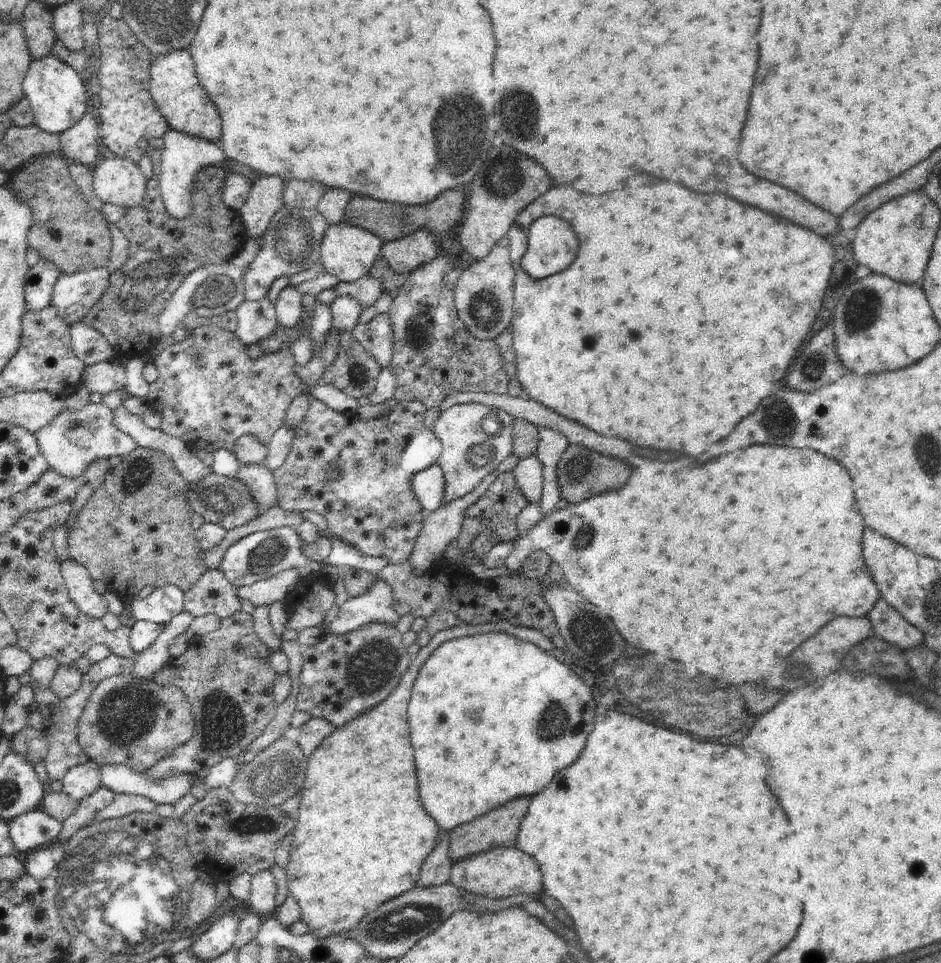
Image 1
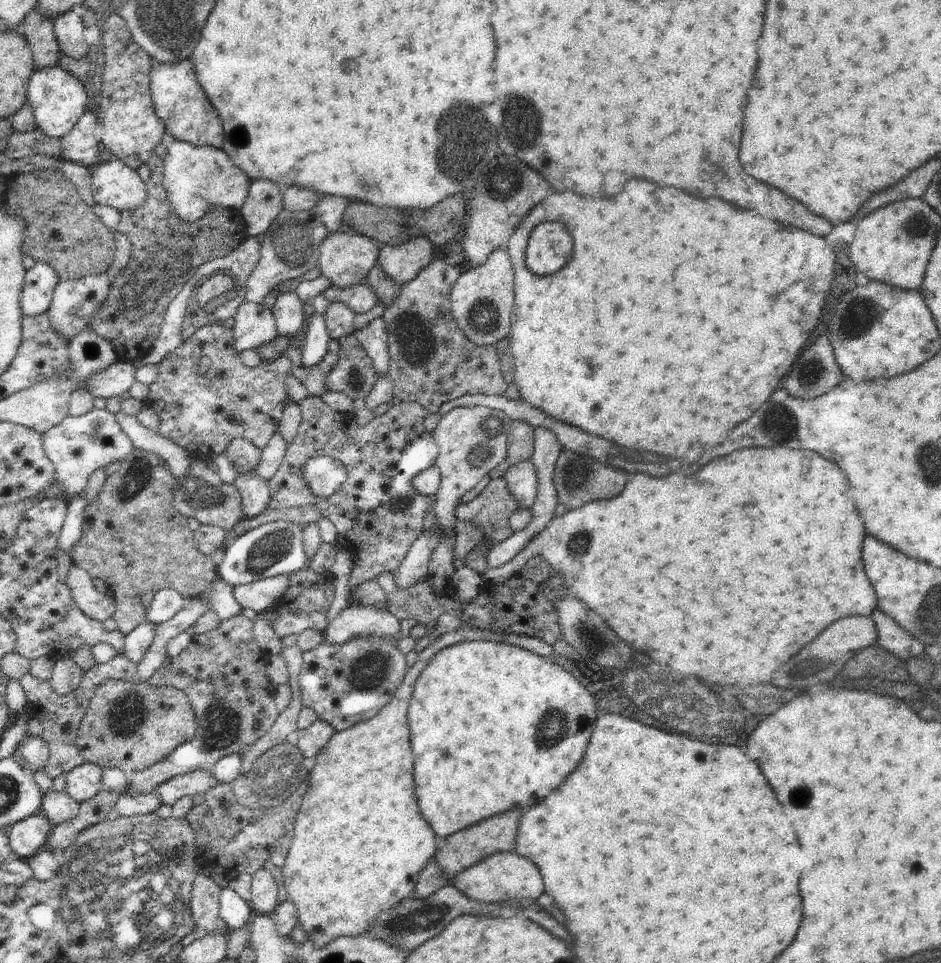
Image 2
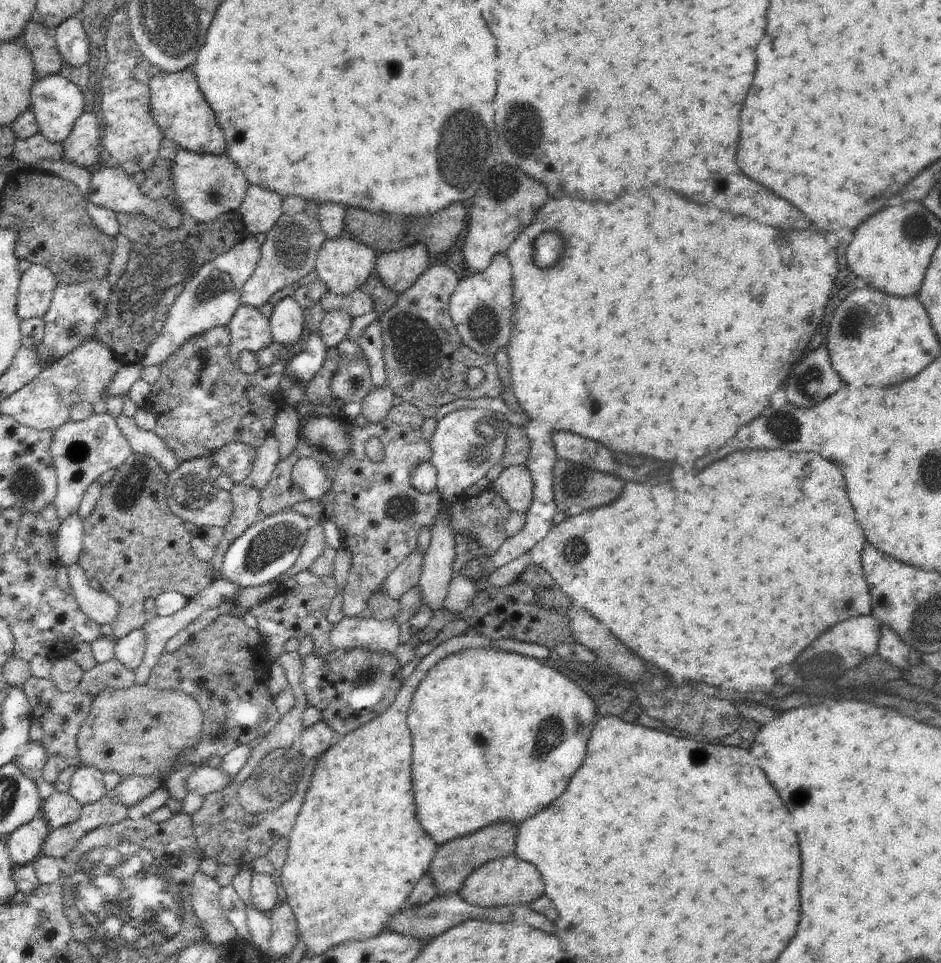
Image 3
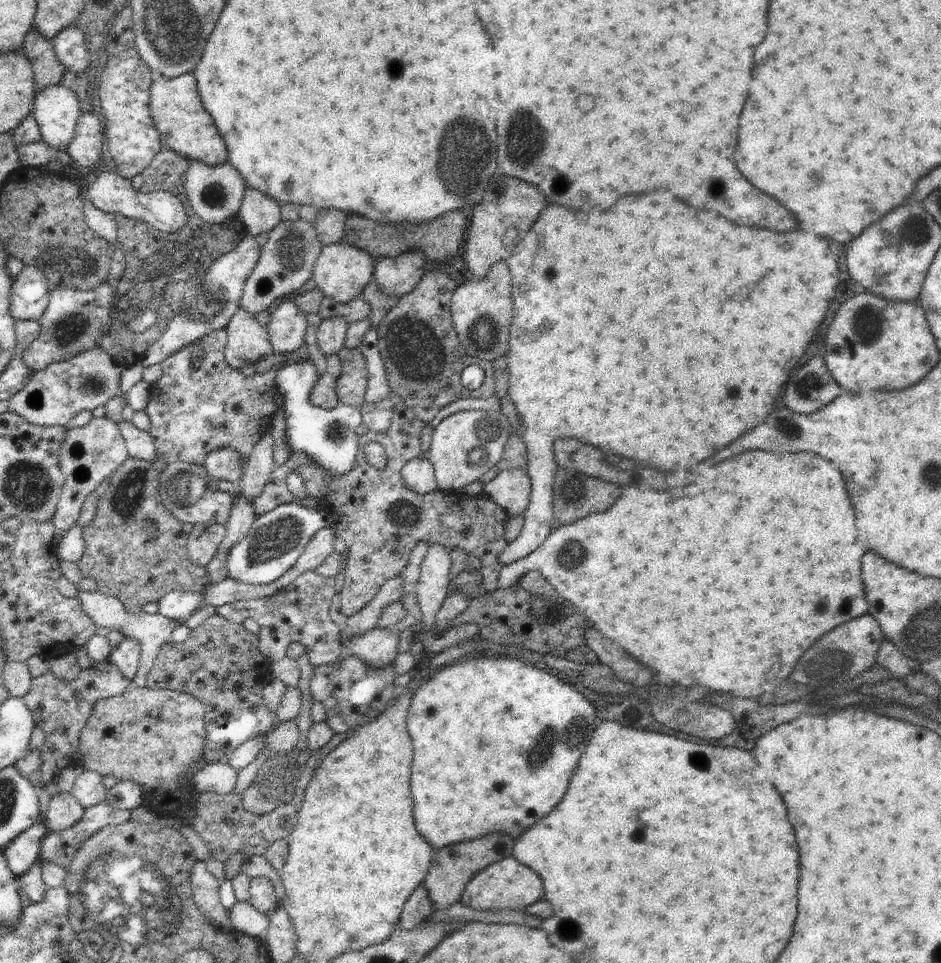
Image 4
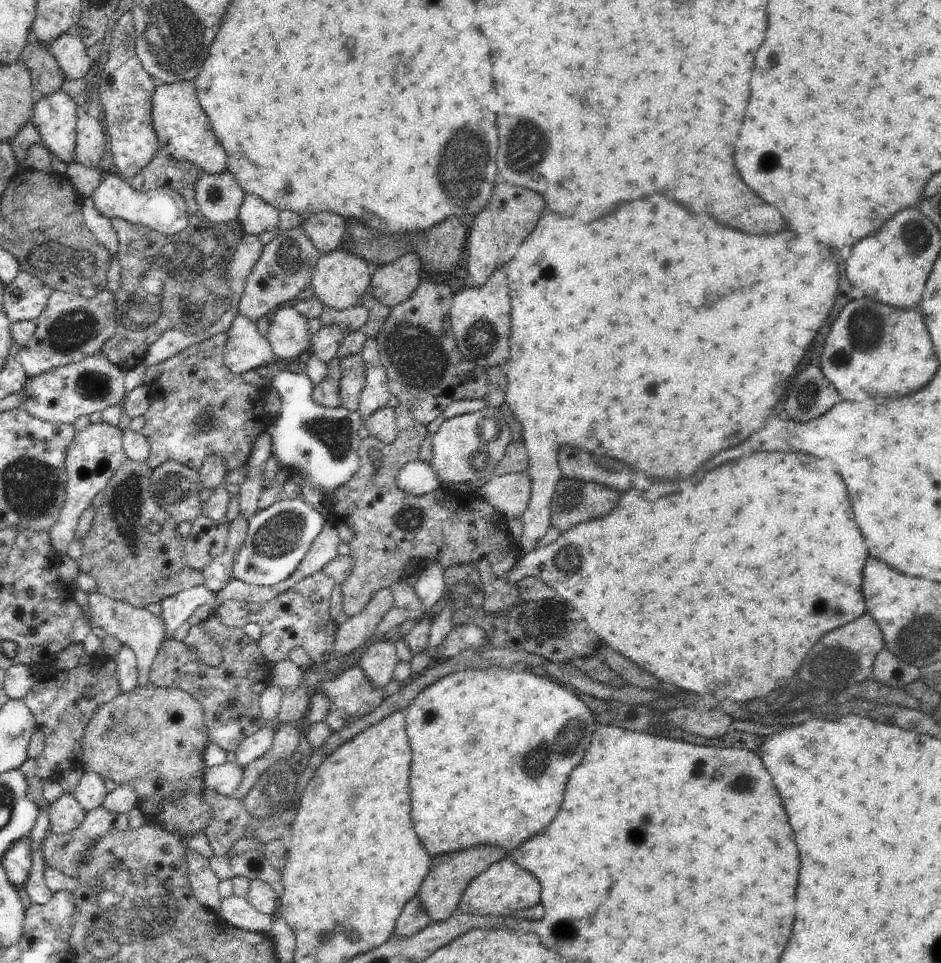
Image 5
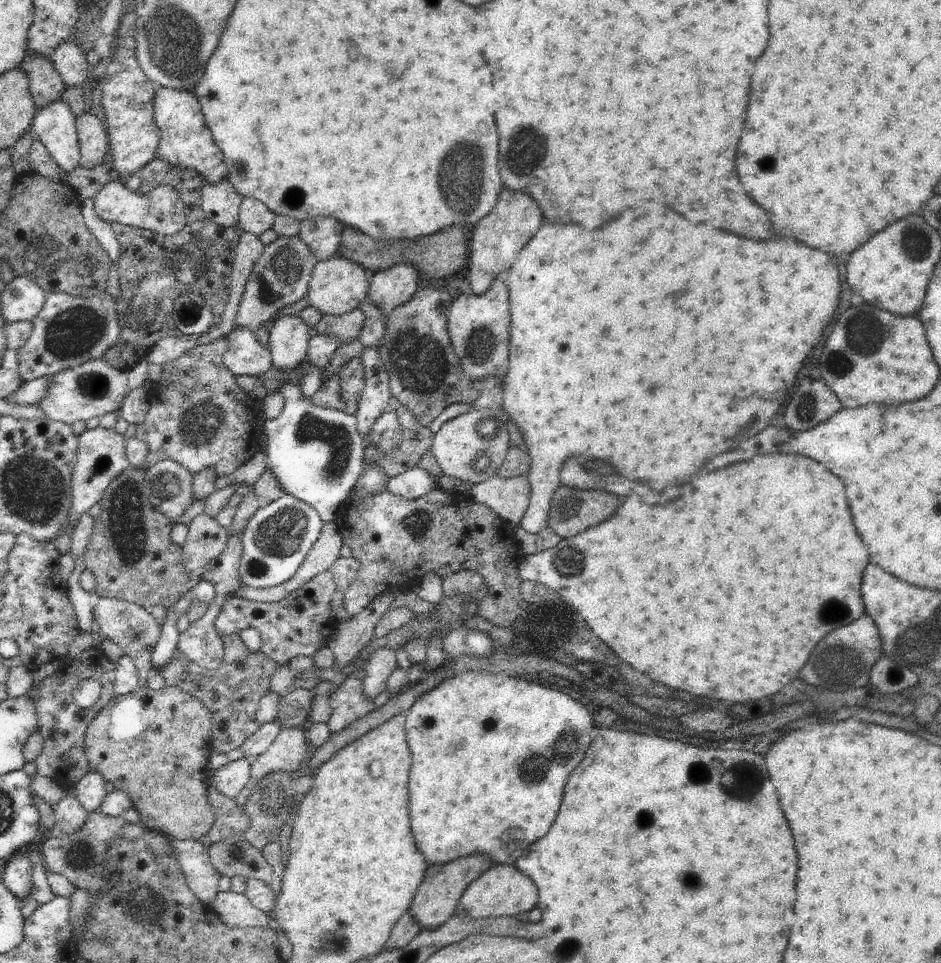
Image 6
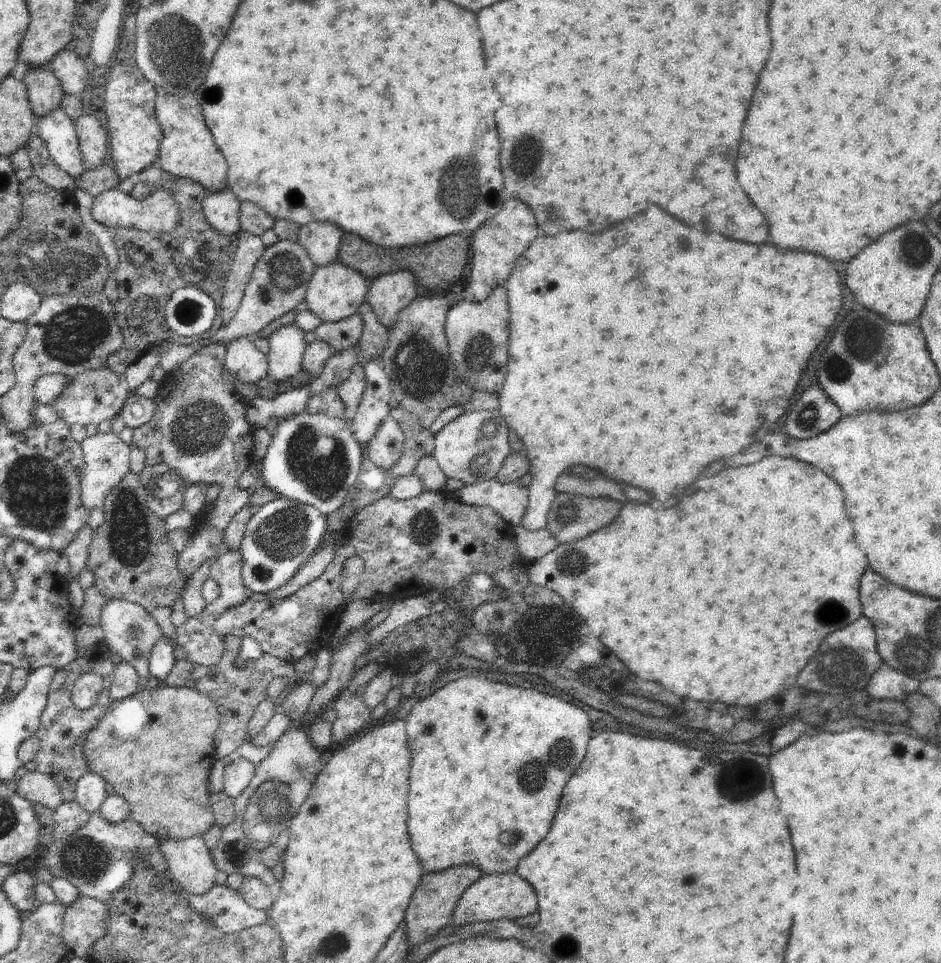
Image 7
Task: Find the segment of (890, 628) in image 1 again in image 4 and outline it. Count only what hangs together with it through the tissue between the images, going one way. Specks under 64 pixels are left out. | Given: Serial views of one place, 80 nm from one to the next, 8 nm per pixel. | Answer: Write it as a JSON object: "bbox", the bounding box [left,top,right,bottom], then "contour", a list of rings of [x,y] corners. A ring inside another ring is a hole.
{"bbox":[875,639,920,680],"contour":[[[885,639],[878,649],[875,662],[885,668],[892,679],[904,680],[907,676],[920,672],[920,663],[909,659],[894,646],[892,641]]]}

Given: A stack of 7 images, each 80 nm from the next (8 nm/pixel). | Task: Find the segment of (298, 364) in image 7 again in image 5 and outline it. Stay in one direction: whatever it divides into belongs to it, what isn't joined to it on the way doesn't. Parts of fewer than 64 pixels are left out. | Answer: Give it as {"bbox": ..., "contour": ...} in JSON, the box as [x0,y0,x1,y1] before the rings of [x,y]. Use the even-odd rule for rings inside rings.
{"bbox":[267,307,312,361],"contour":[[[280,307],[272,314],[273,319],[270,321],[267,332],[267,339],[274,356],[280,361],[294,361],[303,352],[309,350],[312,335],[308,332],[308,319],[303,317],[295,308]]]}

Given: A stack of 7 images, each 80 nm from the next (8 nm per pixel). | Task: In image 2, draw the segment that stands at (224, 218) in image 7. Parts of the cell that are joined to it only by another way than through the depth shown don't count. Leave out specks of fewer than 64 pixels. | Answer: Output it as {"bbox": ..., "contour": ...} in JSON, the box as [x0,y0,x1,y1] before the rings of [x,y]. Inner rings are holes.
{"bbox":[163,137,251,221],"contour":[[[170,137],[166,142],[168,154],[163,164],[163,187],[173,213],[180,220],[197,221],[219,206],[234,211],[242,208],[251,180],[239,166],[234,164],[223,149],[193,147],[189,142]]]}

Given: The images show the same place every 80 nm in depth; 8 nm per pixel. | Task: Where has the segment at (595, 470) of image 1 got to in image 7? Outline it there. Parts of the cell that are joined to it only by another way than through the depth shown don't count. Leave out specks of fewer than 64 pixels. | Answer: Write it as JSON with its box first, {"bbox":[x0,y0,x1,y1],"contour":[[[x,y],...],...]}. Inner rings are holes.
{"bbox":[547,493,622,545],"contour":[[[557,493],[547,516],[548,532],[555,536],[558,545],[570,544],[584,537],[590,536],[593,532],[608,526],[618,512],[622,510],[622,502],[616,502],[606,497],[583,497],[580,495]]]}

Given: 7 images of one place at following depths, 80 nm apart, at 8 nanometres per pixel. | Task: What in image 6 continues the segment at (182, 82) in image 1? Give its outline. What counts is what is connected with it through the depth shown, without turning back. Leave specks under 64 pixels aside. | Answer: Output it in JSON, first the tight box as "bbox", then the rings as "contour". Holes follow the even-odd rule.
{"bbox":[153,87,228,185],"contour":[[[161,87],[155,96],[153,115],[161,132],[157,148],[158,158],[172,167],[196,171],[212,185],[217,185],[227,178],[228,169],[224,153],[214,142],[212,131],[208,128],[205,116],[202,114],[200,101],[192,90]]]}

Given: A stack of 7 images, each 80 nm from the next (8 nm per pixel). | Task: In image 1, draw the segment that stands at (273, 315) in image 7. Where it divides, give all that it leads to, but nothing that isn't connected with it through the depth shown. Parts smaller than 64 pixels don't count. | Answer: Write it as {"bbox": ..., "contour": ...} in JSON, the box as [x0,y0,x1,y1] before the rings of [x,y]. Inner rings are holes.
{"bbox":[244,206,328,301],"contour":[[[283,206],[270,220],[270,225],[262,238],[262,247],[258,255],[248,266],[244,274],[246,301],[258,301],[265,298],[276,278],[293,276],[312,268],[321,257],[321,243],[328,228],[324,215],[316,209],[291,209]]]}

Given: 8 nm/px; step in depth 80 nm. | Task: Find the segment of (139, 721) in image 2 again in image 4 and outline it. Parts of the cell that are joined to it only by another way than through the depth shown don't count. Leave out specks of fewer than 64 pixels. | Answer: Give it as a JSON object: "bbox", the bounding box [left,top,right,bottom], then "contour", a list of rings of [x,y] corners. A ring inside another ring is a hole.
{"bbox":[79,687,206,826],"contour":[[[134,687],[127,688],[123,693],[116,695],[115,697],[110,697],[109,699],[102,699],[96,703],[94,710],[91,712],[87,723],[81,730],[81,735],[79,736],[79,753],[81,760],[79,765],[84,771],[96,771],[103,777],[106,775],[112,775],[119,781],[134,781],[146,788],[146,794],[144,794],[144,800],[149,800],[147,806],[150,810],[156,812],[156,814],[161,815],[165,818],[174,817],[172,821],[177,821],[179,825],[189,826],[195,823],[195,816],[197,815],[196,808],[191,807],[191,803],[194,802],[195,791],[191,785],[190,780],[196,776],[198,770],[194,770],[193,774],[189,776],[189,781],[184,781],[183,777],[185,773],[196,764],[196,762],[203,759],[203,751],[205,747],[206,740],[206,729],[205,729],[205,706],[200,702],[199,698],[196,698],[190,693],[185,693],[182,691],[175,691],[172,689],[151,689],[150,687]]]}

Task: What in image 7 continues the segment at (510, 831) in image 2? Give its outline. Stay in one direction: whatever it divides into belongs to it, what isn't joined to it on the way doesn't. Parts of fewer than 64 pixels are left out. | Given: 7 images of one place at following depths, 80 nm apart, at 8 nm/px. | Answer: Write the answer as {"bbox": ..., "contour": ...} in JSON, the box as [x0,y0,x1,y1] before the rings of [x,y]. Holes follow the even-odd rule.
{"bbox":[404,864,482,947],"contour":[[[464,864],[454,866],[443,872],[426,872],[412,899],[404,916],[406,922],[406,938],[410,947],[422,944],[424,940],[430,940],[436,936],[444,926],[451,923],[451,919],[464,892],[481,878],[482,872],[476,866]]]}

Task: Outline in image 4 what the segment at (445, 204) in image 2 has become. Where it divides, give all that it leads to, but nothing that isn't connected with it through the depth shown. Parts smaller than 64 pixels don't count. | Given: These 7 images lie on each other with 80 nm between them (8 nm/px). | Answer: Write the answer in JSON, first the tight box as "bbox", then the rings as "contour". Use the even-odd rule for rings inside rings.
{"bbox":[342,211,468,264],"contour":[[[463,211],[447,212],[443,217],[423,225],[412,224],[408,221],[395,225],[382,225],[372,219],[352,213],[348,214],[345,220],[345,235],[342,242],[366,251],[376,261],[382,257],[398,256],[407,250],[420,249],[430,264],[448,262],[450,258],[456,256],[456,252],[463,245],[468,223],[468,213]]]}

